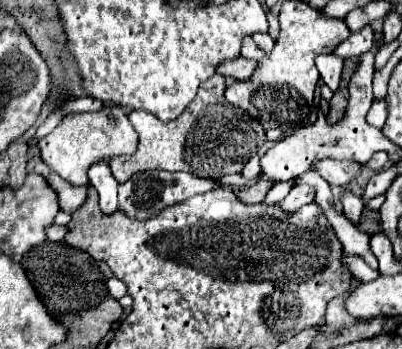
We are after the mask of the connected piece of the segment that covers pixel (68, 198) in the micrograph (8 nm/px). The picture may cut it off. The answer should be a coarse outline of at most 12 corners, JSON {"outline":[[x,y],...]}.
{"outline":[[53,169],[47,183],[61,211],[77,211],[87,199],[87,185],[71,185]]}

